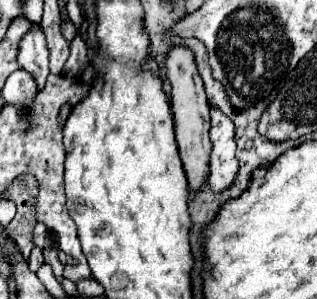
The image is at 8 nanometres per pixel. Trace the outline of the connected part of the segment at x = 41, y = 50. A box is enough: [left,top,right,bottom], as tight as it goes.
[20,28,48,90]

